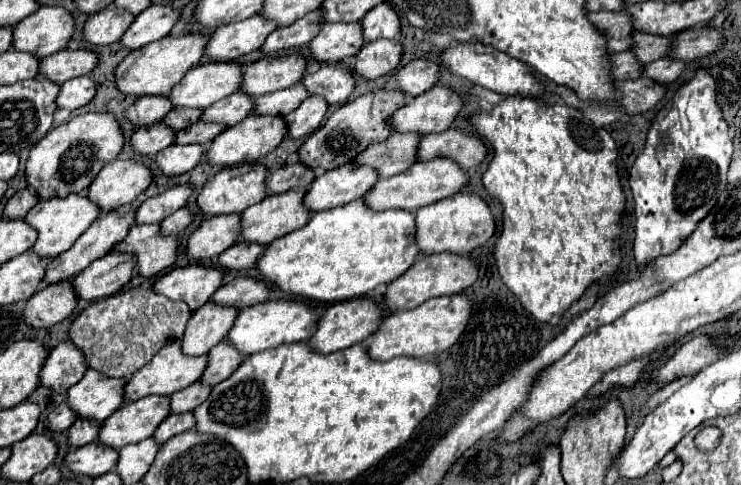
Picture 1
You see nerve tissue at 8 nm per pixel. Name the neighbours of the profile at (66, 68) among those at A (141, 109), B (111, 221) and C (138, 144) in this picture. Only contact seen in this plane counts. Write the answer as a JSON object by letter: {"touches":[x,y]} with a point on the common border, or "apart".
{"A":"apart","B":"apart","C":"apart"}

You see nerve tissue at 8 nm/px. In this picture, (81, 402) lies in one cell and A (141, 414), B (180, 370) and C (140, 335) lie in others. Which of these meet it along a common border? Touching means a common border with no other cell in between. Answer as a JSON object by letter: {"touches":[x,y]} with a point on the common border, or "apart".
{"A":{"touches":[113,412]},"B":{"touches":[122,391]},"C":{"touches":[105,374]}}

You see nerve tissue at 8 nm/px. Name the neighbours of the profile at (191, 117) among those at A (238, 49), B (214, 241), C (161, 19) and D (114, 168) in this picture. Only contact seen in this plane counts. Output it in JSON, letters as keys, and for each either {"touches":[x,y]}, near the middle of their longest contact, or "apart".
{"A":"apart","B":"apart","C":"apart","D":"apart"}

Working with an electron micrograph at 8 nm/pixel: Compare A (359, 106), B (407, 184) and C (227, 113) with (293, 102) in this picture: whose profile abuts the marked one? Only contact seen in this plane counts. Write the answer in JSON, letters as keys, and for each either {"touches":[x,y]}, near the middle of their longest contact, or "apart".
{"A":"apart","B":"apart","C":{"touches":[251,105]}}

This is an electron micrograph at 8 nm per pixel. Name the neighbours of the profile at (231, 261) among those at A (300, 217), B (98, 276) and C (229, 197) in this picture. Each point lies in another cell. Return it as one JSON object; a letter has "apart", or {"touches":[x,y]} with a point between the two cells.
{"A":{"touches":[251,242]},"B":"apart","C":"apart"}

